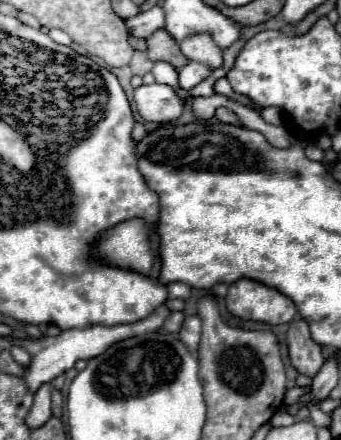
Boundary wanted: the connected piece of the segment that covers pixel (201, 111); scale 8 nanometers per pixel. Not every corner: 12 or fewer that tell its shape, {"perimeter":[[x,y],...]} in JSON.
{"perimeter":[[226,96],[196,98],[192,110],[196,120],[210,120],[218,106],[234,108]]}

